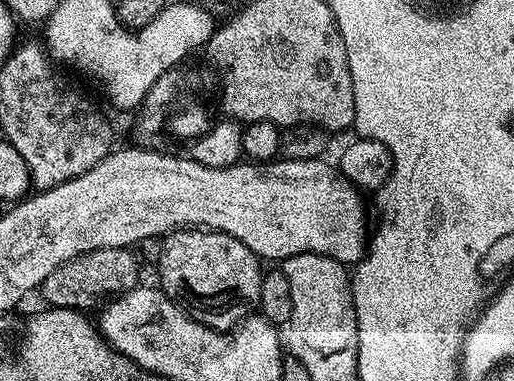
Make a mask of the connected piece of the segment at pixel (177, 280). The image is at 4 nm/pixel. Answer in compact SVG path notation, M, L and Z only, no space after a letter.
M188 228L174 230L162 239L159 246L160 258L157 261L159 268L159 282L164 294L172 299L192 298L195 302L231 302L240 298L243 302L254 303L259 296L259 289L263 283L263 274L259 266L260 259L241 240L223 233L221 230L208 230L206 228Z

